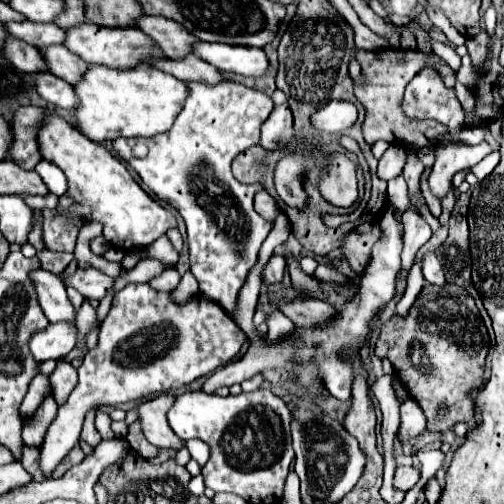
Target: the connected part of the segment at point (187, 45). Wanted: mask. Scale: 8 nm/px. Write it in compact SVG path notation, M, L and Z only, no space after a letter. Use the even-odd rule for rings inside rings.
M141 16L137 20L137 28L141 28L147 36L151 36L161 46L165 56L169 56L171 60L185 58L187 54L193 52L193 44L199 42L197 36L185 32L181 24L163 16Z

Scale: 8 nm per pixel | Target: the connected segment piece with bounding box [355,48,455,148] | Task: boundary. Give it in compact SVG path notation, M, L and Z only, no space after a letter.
M385 48L385 50L357 50L355 58L359 60L361 68L363 68L363 84L355 84L355 96L357 100L363 104L365 108L365 122L363 122L363 136L367 140L367 144L373 144L377 140L387 140L389 144L401 144L407 146L409 142L413 142L417 148L431 148L435 146L437 140L423 140L423 136L419 138L409 138L407 136L407 118L401 112L401 100L403 100L403 90L405 86L413 80L413 76L421 70L421 68L433 68L437 70L441 76L455 76L455 72L447 66L447 62L443 62L439 56L427 56L421 50L397 50L397 48Z

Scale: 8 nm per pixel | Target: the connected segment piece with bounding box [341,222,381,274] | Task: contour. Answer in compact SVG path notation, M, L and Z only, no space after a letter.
M366 222L363 226L355 228L343 242L341 252L345 254L345 258L349 260L351 268L361 274L365 270L365 264L369 264L369 254L371 254L371 246L377 242L377 238L381 236L381 229L378 224Z

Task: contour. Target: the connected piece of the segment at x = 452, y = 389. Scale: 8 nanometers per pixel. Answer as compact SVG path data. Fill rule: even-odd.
M425 284L407 316L393 316L381 326L375 354L389 358L395 376L407 386L409 394L419 402L429 418L429 430L445 432L457 422L471 422L473 410L467 392L483 382L483 364L489 350L487 328L475 300L461 286ZM439 402L449 404L443 420L435 420Z

